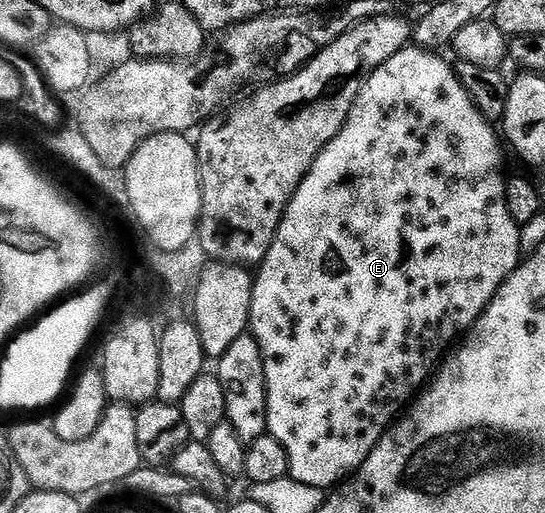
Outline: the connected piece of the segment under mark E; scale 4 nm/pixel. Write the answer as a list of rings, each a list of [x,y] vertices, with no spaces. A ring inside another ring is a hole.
[[[411,44],[408,45],[407,49],[397,52],[389,60],[385,60],[385,64],[381,64],[381,68],[377,68],[371,75],[363,79],[363,84],[359,87],[359,94],[355,97],[354,104],[351,105],[351,111],[345,120],[345,124],[337,132],[337,136],[333,136],[333,140],[329,140],[329,144],[325,149],[315,157],[315,163],[311,165],[310,172],[303,177],[297,192],[289,200],[287,210],[284,212],[281,224],[275,233],[273,244],[269,248],[265,260],[259,263],[257,267],[259,275],[256,273],[253,278],[253,285],[249,291],[251,296],[249,333],[257,340],[257,344],[261,348],[263,363],[265,364],[267,433],[277,440],[281,440],[281,444],[289,456],[289,464],[291,465],[290,477],[301,484],[318,486],[320,488],[335,488],[354,475],[355,471],[363,465],[363,461],[373,452],[375,445],[387,433],[392,423],[404,413],[408,403],[424,389],[425,383],[432,377],[433,371],[438,367],[444,355],[448,353],[452,343],[464,332],[470,330],[471,325],[483,315],[483,309],[491,303],[493,296],[501,288],[501,284],[519,267],[521,261],[521,253],[519,254],[519,230],[521,230],[521,226],[520,223],[513,220],[513,216],[509,216],[509,208],[505,204],[505,174],[499,171],[499,165],[503,162],[503,154],[499,151],[500,135],[497,133],[496,127],[488,122],[487,117],[479,111],[477,104],[473,104],[469,92],[465,92],[461,80],[455,75],[454,65],[450,61],[447,63],[445,59],[438,58],[439,56],[438,53],[421,50],[418,46]]]

